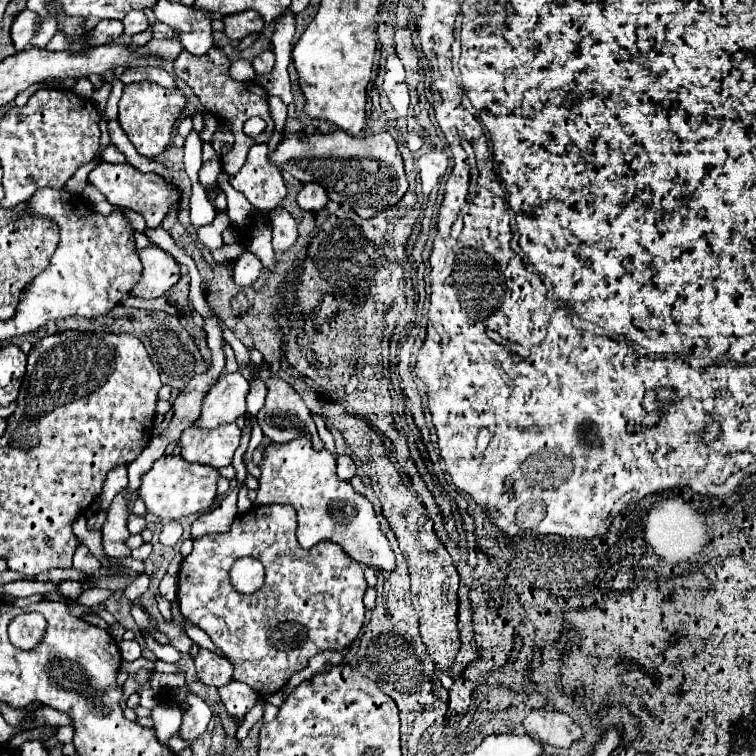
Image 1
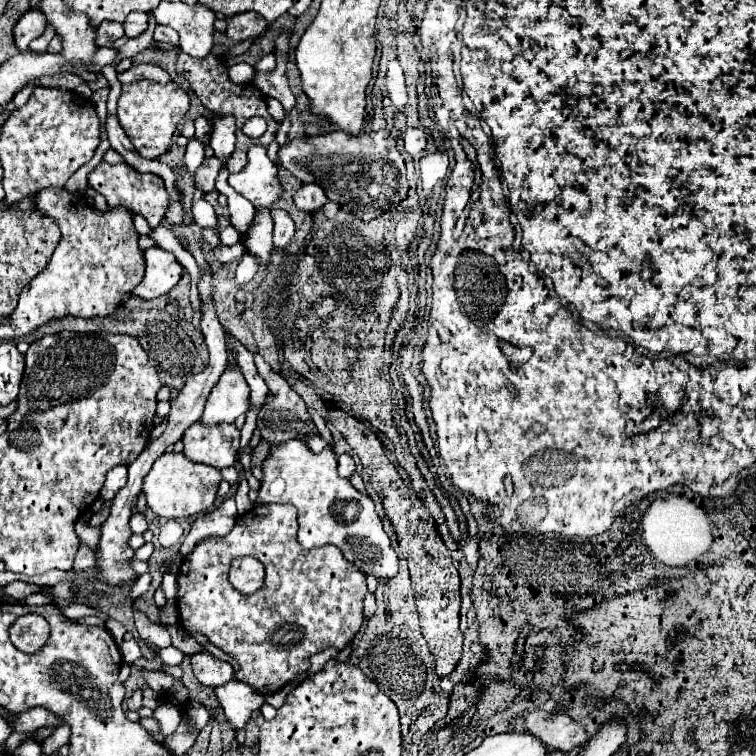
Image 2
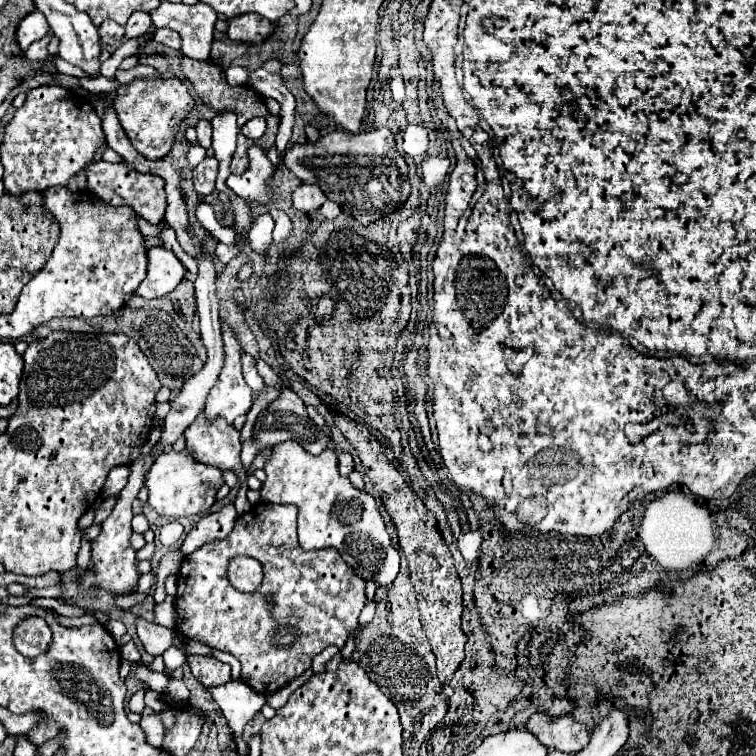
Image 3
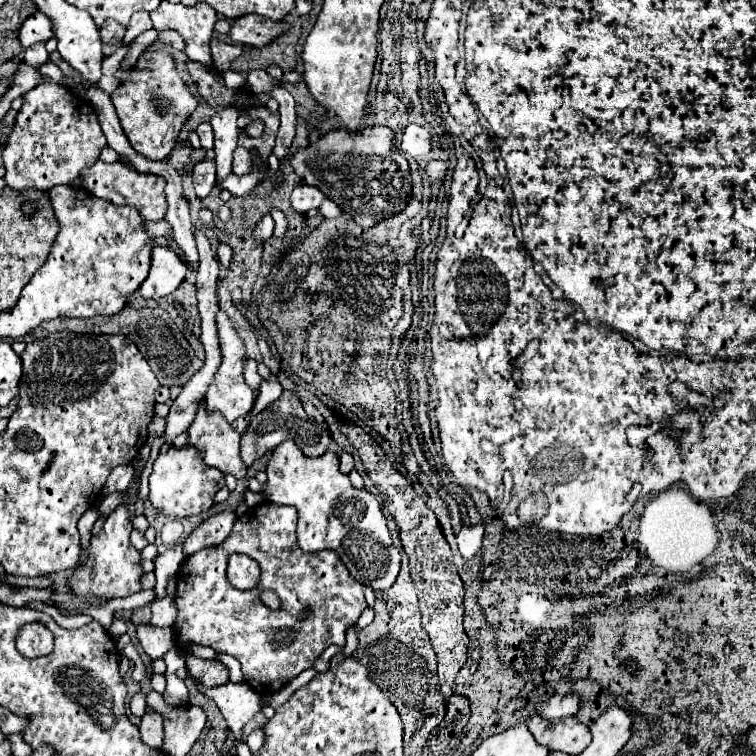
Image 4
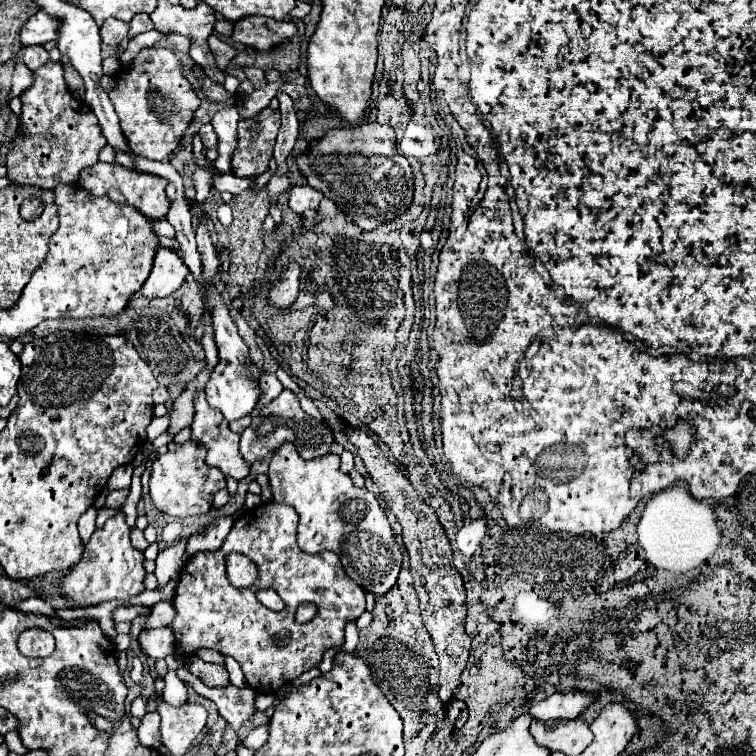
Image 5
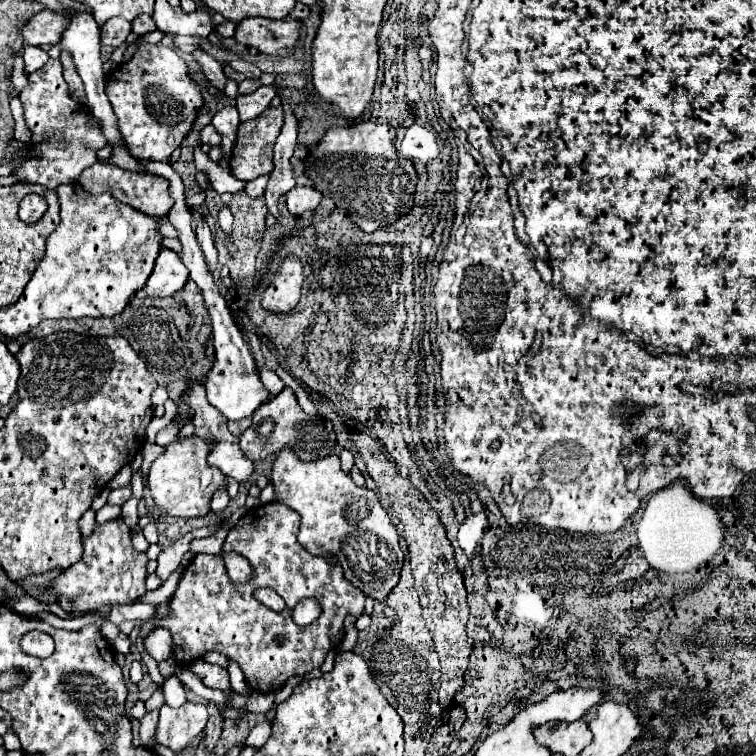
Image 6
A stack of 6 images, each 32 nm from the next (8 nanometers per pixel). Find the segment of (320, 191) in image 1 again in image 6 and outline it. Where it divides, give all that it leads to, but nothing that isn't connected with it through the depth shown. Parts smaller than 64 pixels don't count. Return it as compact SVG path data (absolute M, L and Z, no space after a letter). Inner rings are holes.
M294 186L286 194L286 206L296 216L300 216L306 210L316 210L320 200L322 200L322 194L312 186Z

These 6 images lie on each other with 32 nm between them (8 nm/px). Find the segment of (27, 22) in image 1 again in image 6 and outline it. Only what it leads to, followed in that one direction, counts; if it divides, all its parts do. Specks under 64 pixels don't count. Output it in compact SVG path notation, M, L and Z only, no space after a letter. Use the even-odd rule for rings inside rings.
M40 10L38 14L34 14L28 20L28 24L22 30L24 44L34 44L34 46L58 44L60 34L62 34L66 24L68 24L68 18L64 14L56 14L56 12L50 12L50 10Z

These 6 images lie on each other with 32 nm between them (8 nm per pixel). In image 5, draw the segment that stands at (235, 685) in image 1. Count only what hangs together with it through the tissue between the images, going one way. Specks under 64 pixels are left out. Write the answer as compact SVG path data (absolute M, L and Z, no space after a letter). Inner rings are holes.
M186 666L178 668L176 674L180 680L190 682L200 696L216 702L218 712L236 732L256 712L256 692L250 686L238 688L234 684L228 684L228 688L208 688L200 680L196 680L196 676L192 676Z

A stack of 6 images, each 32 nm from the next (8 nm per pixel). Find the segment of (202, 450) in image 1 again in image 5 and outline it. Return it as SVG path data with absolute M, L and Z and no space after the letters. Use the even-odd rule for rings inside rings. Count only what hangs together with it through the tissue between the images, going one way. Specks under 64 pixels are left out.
M200 392L196 402L196 416L192 422L192 442L206 448L206 464L220 468L226 476L242 480L250 472L250 464L244 462L238 450L240 436L230 430L228 422L220 412L208 406L204 394Z

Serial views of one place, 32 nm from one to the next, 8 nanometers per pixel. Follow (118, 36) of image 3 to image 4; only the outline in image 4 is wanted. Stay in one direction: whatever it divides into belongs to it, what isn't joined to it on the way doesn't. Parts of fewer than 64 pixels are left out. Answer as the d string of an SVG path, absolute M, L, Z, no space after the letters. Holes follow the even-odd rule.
M106 20L102 26L100 26L100 36L102 36L102 42L104 44L116 44L124 38L124 26L118 24L116 20Z

